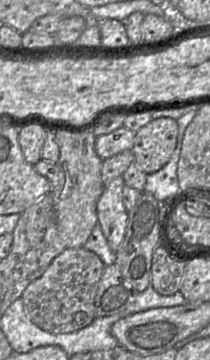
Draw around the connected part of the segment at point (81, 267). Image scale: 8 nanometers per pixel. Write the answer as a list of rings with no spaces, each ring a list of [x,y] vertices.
[[[83,247],[66,248],[21,296],[31,321],[53,334],[72,333],[91,324],[97,317],[95,297],[104,269],[104,263],[94,252]]]

